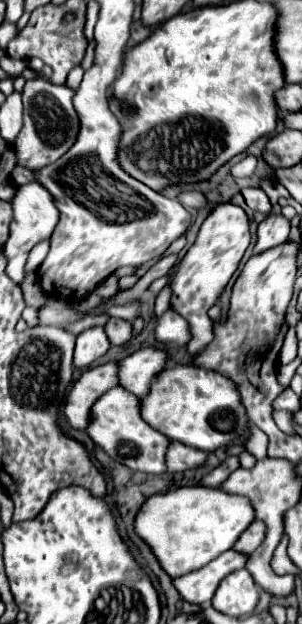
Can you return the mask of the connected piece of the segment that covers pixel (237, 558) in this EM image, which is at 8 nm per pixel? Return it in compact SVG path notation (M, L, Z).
M226 550L204 568L174 578L174 586L178 588L184 600L192 604L204 604L214 598L214 590L218 590L222 578L226 578L226 574L232 574L232 570L244 568L246 562L248 562L248 554Z

